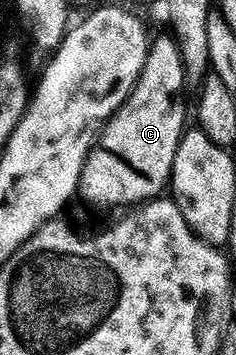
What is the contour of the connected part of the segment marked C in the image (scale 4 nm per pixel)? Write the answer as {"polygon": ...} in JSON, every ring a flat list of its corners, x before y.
{"polygon":[[172,34,161,35,152,40,149,48,149,56,147,57,147,65,143,65,143,73,139,77,139,81,135,85,135,89,131,93,131,97,123,104,121,108,110,119,104,131,101,132,99,146,89,154,89,160,85,163,85,168,81,174,81,183,79,186,79,195,86,199,93,207,121,207,120,209,128,209,136,207,138,203,148,203,150,199,155,199,166,194,167,188,170,186,173,178,173,166,175,165,175,157,179,153,179,145,181,138,185,136,187,124,185,124,185,59,181,56,183,47,178,43]]}

